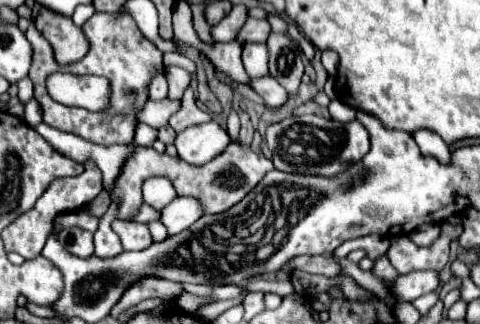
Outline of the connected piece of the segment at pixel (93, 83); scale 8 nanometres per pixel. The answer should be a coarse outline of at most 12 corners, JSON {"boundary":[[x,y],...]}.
{"boundary":[[51,74],[57,102],[87,110],[109,106],[104,77]]}

